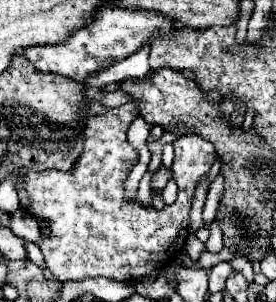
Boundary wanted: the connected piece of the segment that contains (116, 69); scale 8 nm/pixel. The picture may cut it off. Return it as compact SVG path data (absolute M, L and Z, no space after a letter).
M149 45L139 49L135 55L111 65L107 73L99 73L95 81L87 81L85 87L103 87L113 81L123 81L123 79L143 79L149 73Z

